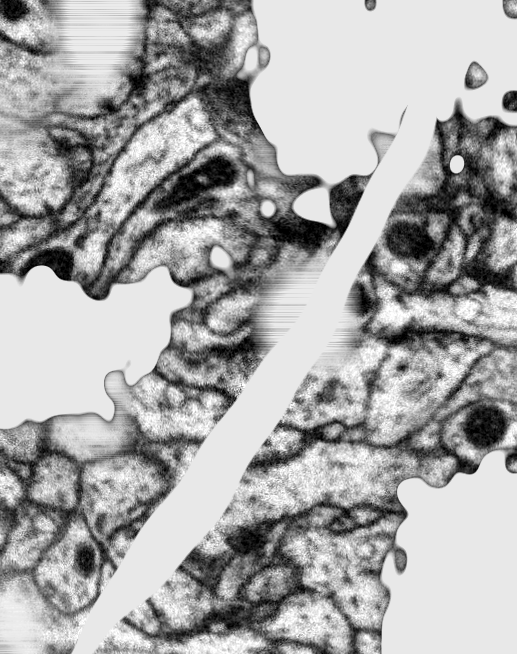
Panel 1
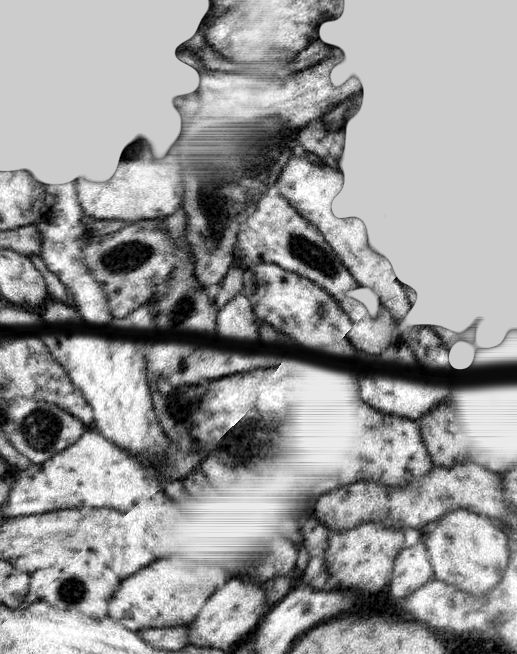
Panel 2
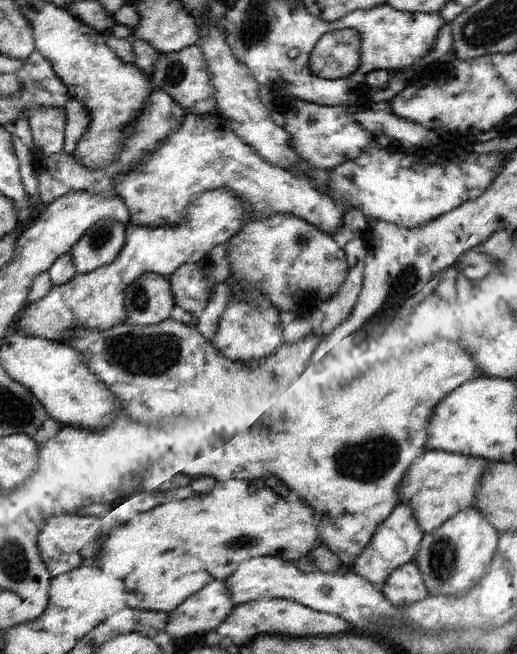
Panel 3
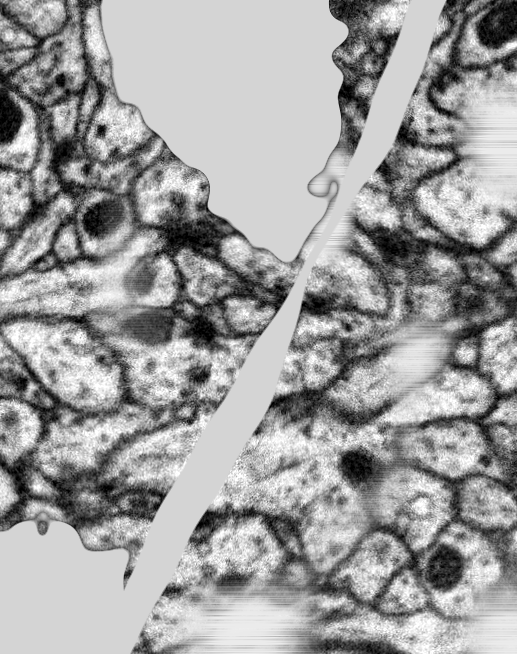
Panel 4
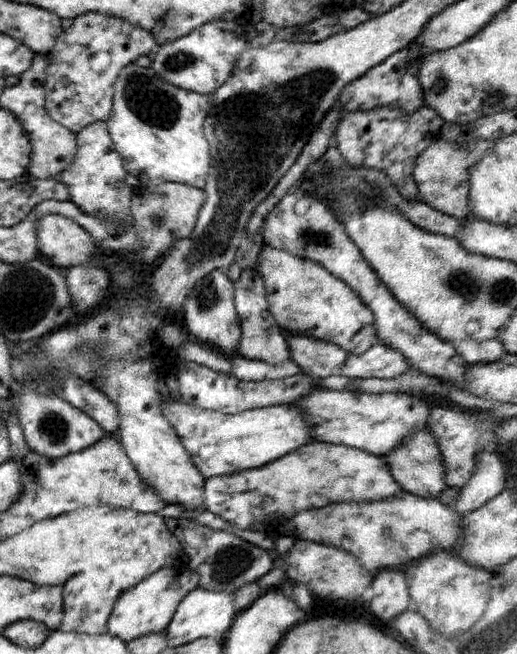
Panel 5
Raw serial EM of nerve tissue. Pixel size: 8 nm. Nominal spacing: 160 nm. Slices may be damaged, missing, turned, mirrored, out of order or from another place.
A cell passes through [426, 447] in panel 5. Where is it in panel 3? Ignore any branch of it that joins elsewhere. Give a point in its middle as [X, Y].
[511, 498]

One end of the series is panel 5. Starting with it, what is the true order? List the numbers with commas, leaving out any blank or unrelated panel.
5, 2, 1, 4, 3

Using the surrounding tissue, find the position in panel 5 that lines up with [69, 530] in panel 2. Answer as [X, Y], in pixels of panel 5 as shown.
[91, 535]

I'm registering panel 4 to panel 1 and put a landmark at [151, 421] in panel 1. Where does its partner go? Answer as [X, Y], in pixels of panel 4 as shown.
[352, 422]

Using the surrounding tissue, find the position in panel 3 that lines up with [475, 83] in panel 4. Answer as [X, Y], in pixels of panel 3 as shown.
[451, 85]

